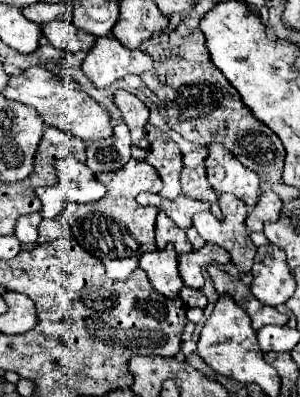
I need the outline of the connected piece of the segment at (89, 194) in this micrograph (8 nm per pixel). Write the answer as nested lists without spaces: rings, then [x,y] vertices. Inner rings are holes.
[[[67,155],[57,161],[59,165],[59,183],[53,187],[39,187],[37,195],[43,203],[41,215],[45,219],[55,219],[65,203],[91,203],[105,197],[107,189],[97,181],[93,171],[79,163],[73,155]]]

